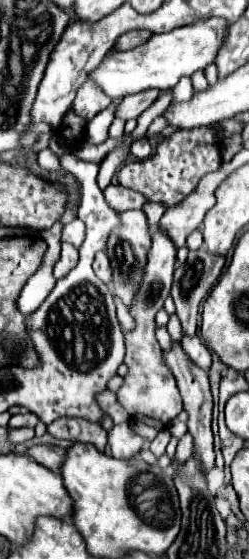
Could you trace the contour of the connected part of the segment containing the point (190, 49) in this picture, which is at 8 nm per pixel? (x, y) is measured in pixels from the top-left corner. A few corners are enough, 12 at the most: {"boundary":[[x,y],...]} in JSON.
{"boundary":[[205,19],[107,53],[89,73],[121,99],[173,89],[215,61],[227,23]]}

